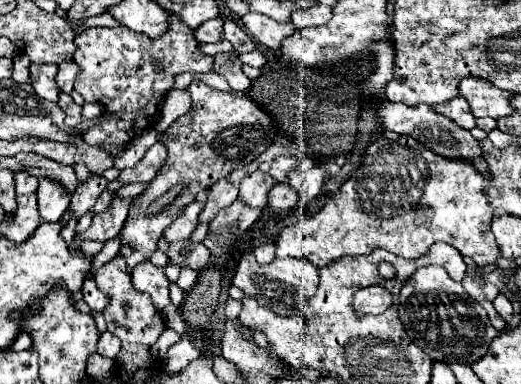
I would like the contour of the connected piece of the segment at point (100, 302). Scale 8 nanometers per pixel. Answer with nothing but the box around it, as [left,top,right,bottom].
[81,279,107,311]

